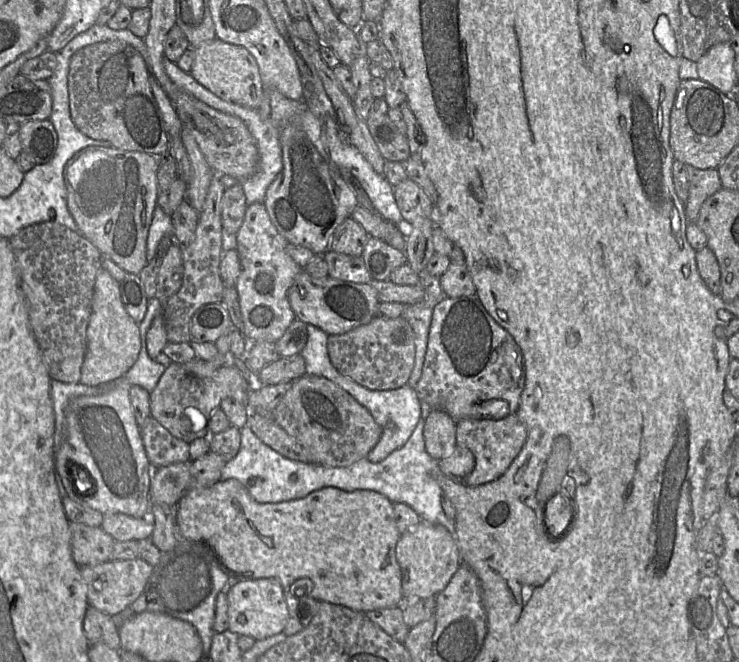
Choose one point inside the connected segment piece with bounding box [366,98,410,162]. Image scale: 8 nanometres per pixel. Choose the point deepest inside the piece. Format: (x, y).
(393, 144)

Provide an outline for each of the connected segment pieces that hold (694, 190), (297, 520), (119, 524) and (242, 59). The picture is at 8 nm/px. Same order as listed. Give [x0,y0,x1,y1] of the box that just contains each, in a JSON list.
[[684,166,722,223],[176,478,403,612],[101,513,154,541],[189,38,264,108]]

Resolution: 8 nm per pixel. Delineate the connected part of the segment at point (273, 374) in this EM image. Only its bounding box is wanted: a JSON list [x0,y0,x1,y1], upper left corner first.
[254,354,305,385]

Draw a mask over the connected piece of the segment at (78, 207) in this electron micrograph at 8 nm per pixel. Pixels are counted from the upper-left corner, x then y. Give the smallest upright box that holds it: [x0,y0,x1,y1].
[64,146,159,276]

